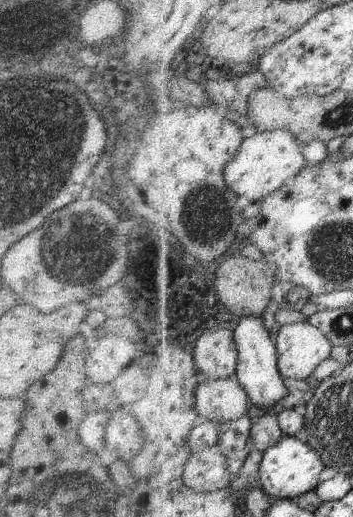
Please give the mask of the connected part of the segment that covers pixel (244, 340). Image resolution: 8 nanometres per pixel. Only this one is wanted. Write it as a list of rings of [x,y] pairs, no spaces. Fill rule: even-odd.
[[[247,315],[241,318],[235,329],[235,337],[240,349],[240,364],[237,378],[248,391],[251,402],[261,408],[271,409],[280,404],[288,394],[288,386],[284,382],[285,376],[279,367],[279,350],[276,343],[275,332],[268,331],[268,326],[262,317]]]

